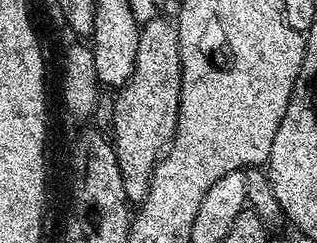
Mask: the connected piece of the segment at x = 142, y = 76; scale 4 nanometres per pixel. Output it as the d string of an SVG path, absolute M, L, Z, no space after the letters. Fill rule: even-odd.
M152 17L141 23L132 76L114 94L115 118L112 129L114 151L120 160L126 197L140 204L146 198L154 165L173 143L178 123L182 65L178 28L171 19Z

